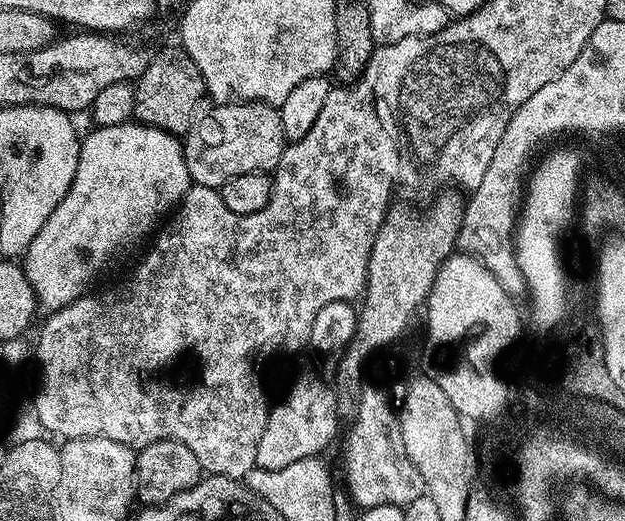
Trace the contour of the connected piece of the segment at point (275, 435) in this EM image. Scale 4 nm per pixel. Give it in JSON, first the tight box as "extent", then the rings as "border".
{"extent":[255,371,341,469],"border":[[[303,371],[280,397],[279,404],[268,410],[265,433],[261,433],[261,445],[257,445],[255,465],[261,469],[285,469],[285,465],[293,465],[293,461],[322,456],[322,451],[334,441],[339,426],[341,420],[334,386],[330,382],[322,383]]]}

